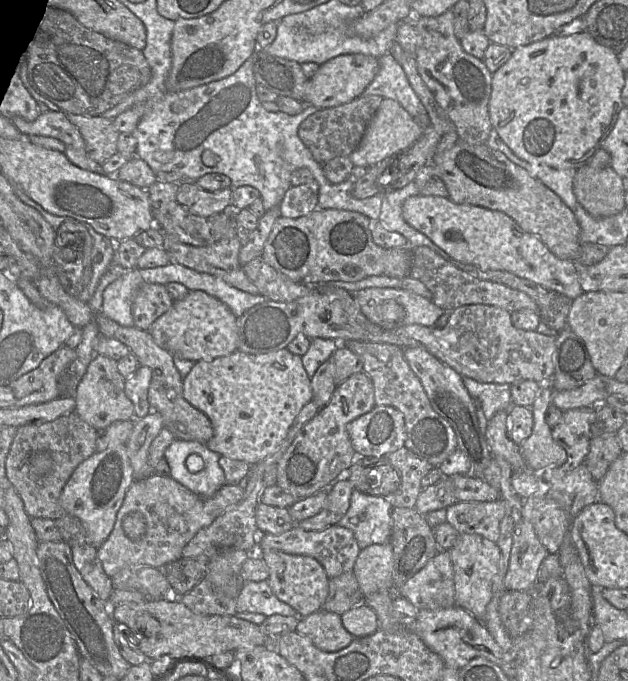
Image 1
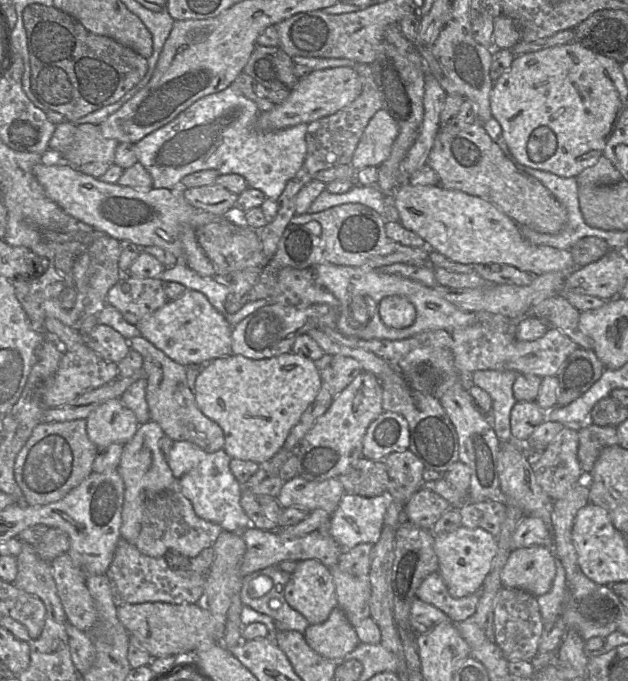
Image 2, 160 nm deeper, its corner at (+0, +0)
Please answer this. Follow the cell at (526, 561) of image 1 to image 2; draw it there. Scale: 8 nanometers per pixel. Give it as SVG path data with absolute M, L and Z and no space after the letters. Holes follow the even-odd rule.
M534 545L513 550L501 571L504 588L518 588L538 597L548 593L556 575L552 548Z

